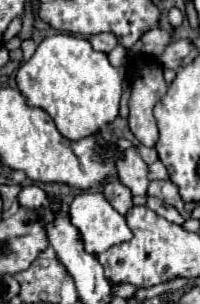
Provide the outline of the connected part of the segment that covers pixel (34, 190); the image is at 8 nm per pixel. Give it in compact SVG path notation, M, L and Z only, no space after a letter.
M35 184L25 186L25 188L21 190L21 194L19 194L19 202L21 202L21 206L25 206L25 208L51 206L55 212L59 210L59 206L57 206L55 202L51 202L51 200L45 196L45 192L43 192L39 186L35 186Z

